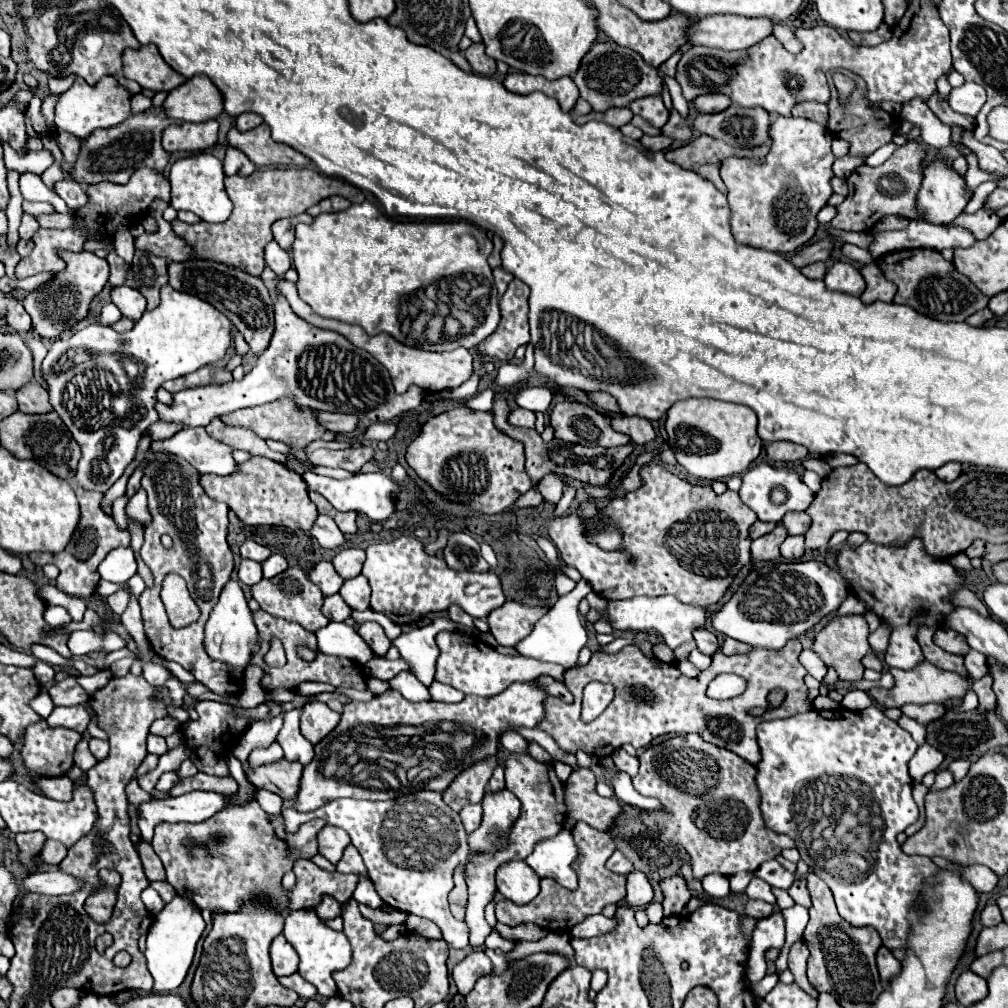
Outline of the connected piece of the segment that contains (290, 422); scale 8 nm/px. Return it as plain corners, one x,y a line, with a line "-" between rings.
276,400
264,406
256,406
256,408
246,408
246,410
236,410
230,414
220,416
220,420
224,420
228,426
242,426
248,428
252,432
256,432
256,436
260,436
262,440
270,438
270,440
280,440
286,442
294,448
294,456
306,456
302,450
306,444
310,444
312,440
334,440
334,432
328,432
326,428
322,428
320,424
316,424
316,418
312,416
312,412
302,412
296,408
296,404
292,400

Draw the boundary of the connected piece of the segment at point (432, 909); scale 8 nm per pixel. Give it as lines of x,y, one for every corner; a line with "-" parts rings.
422,790
384,802
340,798
314,812
296,812
292,806
286,806
282,816
286,818
288,832
314,818
324,818
330,826
346,830
364,860
378,896
390,908
432,920
452,948
468,946
466,922
458,922
448,908
448,892
454,886
452,872
468,860
468,834
460,816
442,800
442,794

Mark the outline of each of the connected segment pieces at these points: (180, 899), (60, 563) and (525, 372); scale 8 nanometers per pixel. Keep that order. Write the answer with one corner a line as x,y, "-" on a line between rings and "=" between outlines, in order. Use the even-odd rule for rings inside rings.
174,896
170,904
166,904
156,916
146,935
147,968
154,978
154,992
172,992
172,986
180,986
194,958
196,944
206,928
206,922
200,910
184,896
=
76,488
76,496
80,502
82,518
80,518
78,528
76,528
70,544
66,546
66,550
60,554
30,554
30,560
36,566
56,564
60,568
60,576
56,578
56,586
70,596
88,598
96,592
96,586
100,582
98,564
104,560
104,556
118,546
130,546
130,528
122,530
114,522
114,518
102,510
102,498
104,498
102,492
88,492
88,490
=
528,344
528,348
526,348
526,358
522,360
522,364
506,362
506,366
500,366
498,376
496,376
496,384
502,386
502,388
516,386
516,384
520,384
522,380
526,380
526,378
530,376
532,368
534,368
534,358
532,358
532,346

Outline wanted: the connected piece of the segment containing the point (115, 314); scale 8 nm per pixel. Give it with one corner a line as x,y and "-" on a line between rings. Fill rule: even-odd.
106,304
104,308
102,308
102,314
100,314
100,322
104,324
104,326
112,326
114,322
118,322
122,318
122,312
118,310
118,306
116,304

